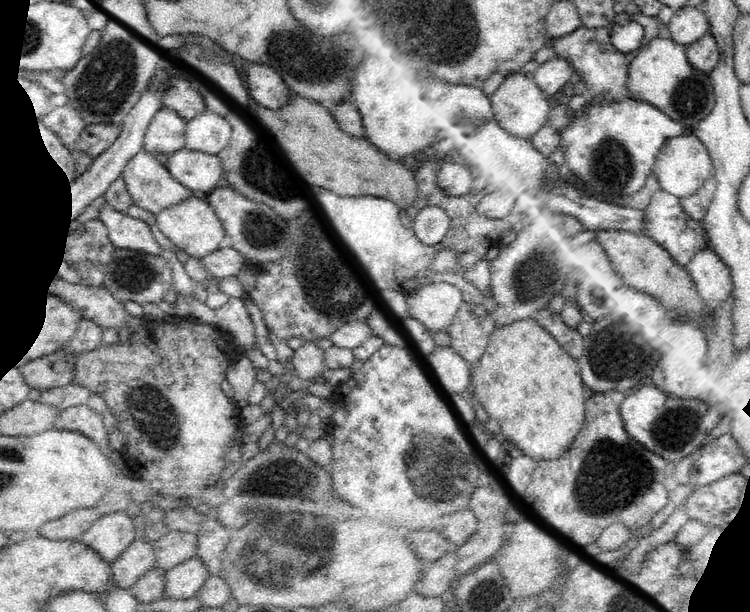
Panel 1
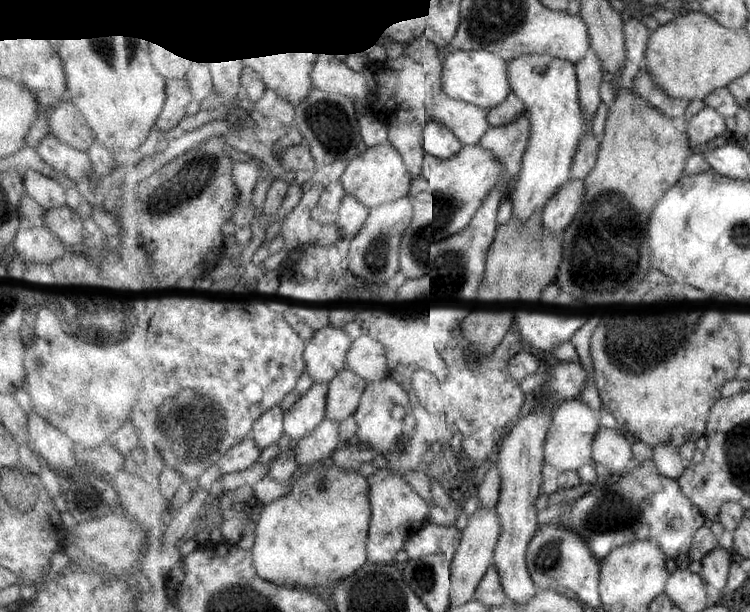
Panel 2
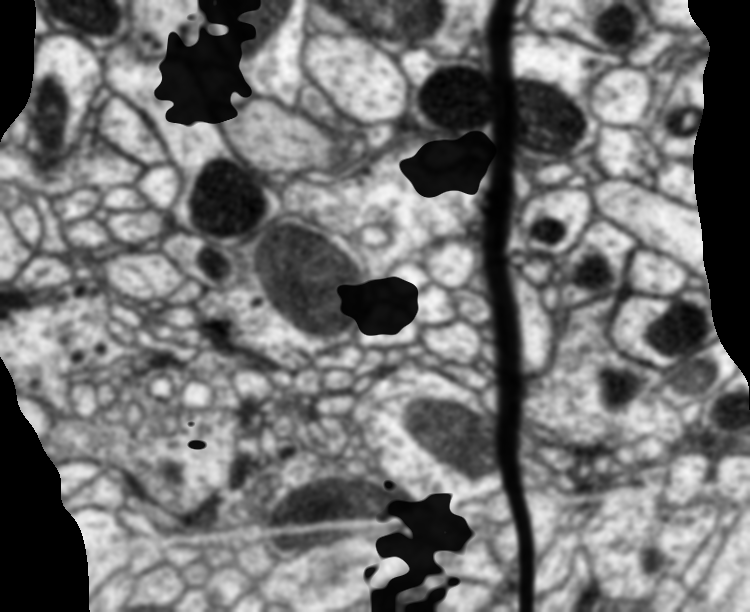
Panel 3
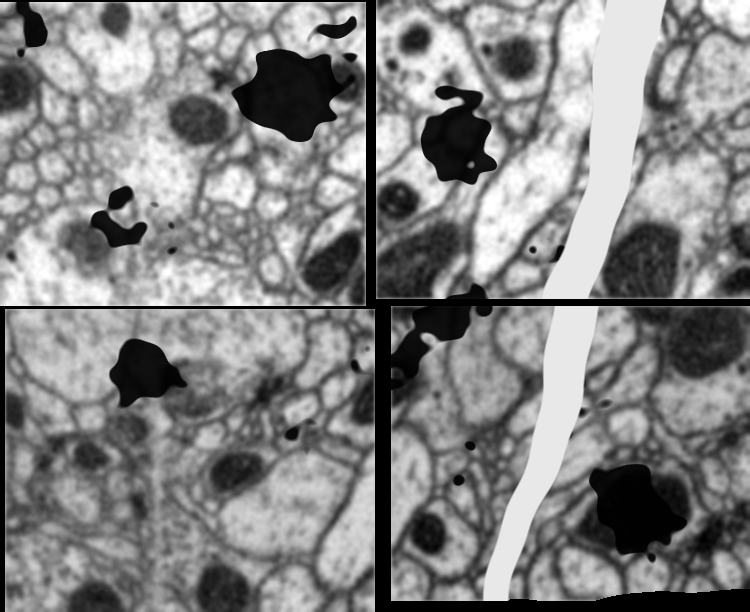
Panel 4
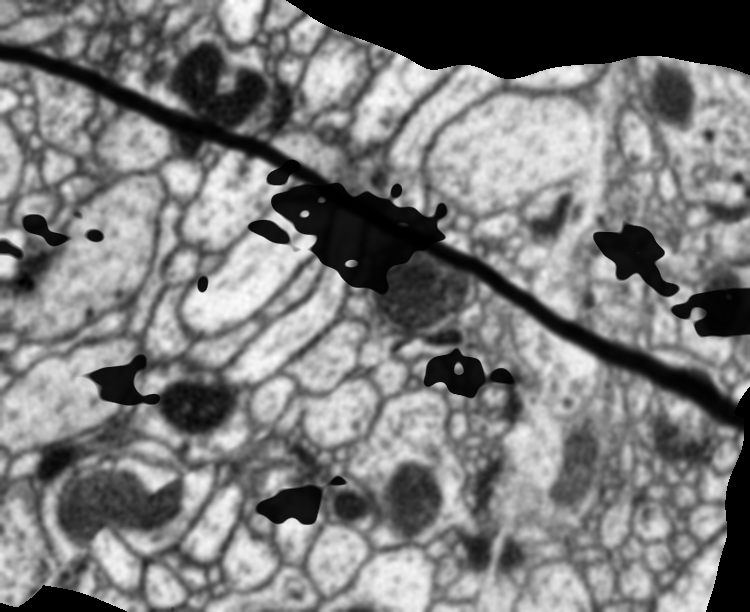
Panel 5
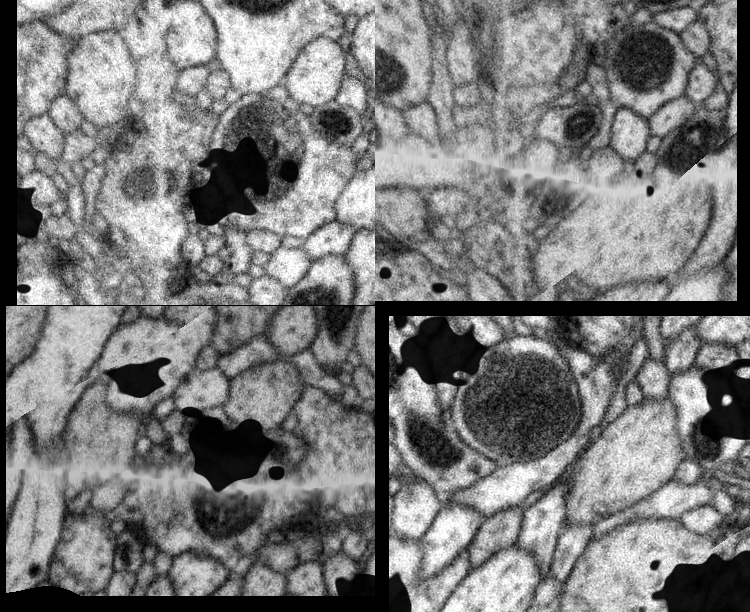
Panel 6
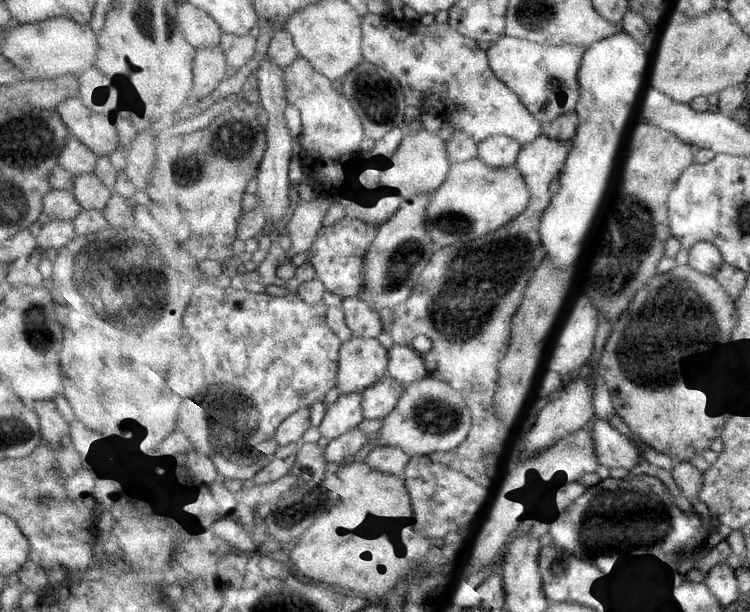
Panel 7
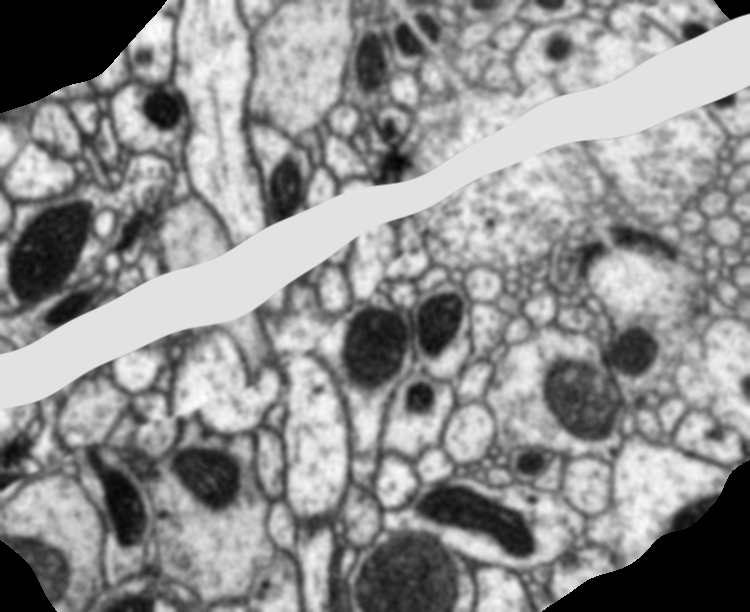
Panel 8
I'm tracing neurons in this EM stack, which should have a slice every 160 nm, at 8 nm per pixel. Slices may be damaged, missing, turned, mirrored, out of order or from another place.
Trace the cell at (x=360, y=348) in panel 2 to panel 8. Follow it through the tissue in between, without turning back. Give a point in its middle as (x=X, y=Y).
(x=333, y=296)

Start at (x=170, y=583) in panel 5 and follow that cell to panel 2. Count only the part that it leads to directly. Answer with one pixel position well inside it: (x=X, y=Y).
(x=498, y=18)

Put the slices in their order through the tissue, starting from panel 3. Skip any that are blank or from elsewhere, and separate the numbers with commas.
3, 1, 2, 7, 4, 8, 6, 5

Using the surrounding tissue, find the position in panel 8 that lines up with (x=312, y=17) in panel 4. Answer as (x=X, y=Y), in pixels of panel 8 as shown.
(x=592, y=516)

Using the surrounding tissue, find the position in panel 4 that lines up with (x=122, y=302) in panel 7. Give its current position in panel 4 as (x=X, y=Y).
(x=90, y=267)

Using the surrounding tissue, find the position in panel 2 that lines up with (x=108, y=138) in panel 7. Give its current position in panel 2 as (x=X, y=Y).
(x=72, y=184)

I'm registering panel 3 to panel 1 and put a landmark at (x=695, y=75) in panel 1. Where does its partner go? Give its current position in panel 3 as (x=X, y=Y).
(x=620, y=5)

